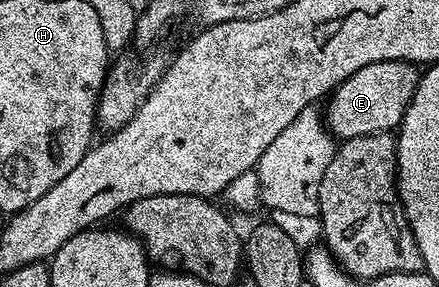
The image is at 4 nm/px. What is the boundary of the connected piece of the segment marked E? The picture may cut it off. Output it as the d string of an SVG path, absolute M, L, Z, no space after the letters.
M377 61L373 65L365 65L365 69L357 69L340 87L336 87L326 100L325 123L336 140L342 141L353 137L376 135L382 131L391 133L405 117L405 109L410 105L413 93L419 84L420 68L405 61Z

